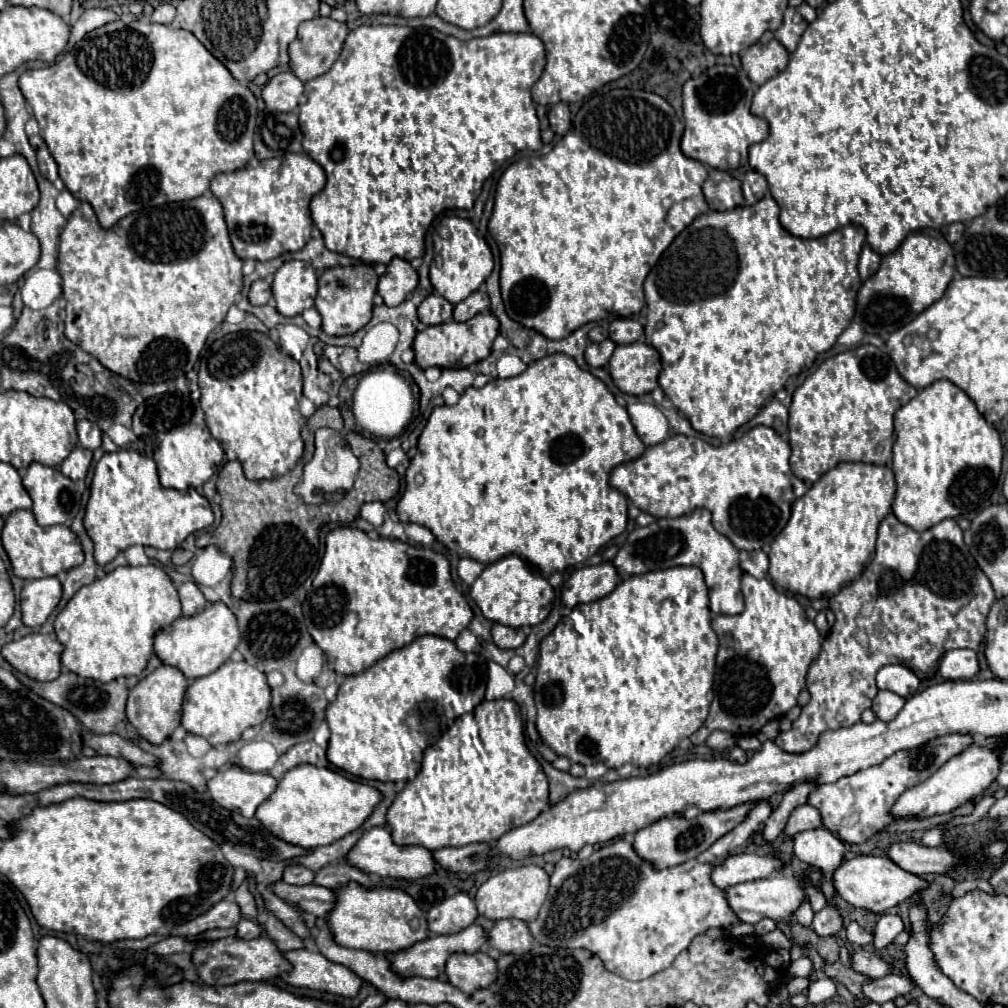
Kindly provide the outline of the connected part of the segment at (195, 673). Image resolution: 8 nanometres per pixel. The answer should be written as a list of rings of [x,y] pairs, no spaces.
[[[211,603],[201,613],[193,617],[179,617],[167,629],[155,635],[155,655],[171,667],[177,667],[189,681],[197,677],[205,677],[219,669],[229,655],[235,651],[239,643],[237,619],[225,603]]]

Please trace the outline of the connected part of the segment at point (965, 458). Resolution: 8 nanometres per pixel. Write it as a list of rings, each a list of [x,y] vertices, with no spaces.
[[[935,381],[933,385],[921,389],[915,399],[903,405],[895,413],[895,445],[893,445],[893,473],[897,481],[897,493],[893,501],[895,517],[909,525],[911,529],[925,531],[943,519],[957,519],[971,511],[981,509],[981,505],[991,497],[1003,459],[1003,447],[999,433],[989,425],[973,401],[951,381]]]

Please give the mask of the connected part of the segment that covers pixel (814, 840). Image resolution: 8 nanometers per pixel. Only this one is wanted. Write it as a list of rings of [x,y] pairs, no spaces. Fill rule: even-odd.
[[[811,829],[811,831],[801,831],[795,841],[795,855],[801,859],[801,851],[811,851],[811,855],[805,853],[805,861],[809,865],[821,865],[825,873],[829,875],[837,865],[841,865],[843,855],[845,855],[845,843],[837,839],[829,829]],[[825,853],[825,855],[817,855]],[[823,857],[823,859],[821,859]]]

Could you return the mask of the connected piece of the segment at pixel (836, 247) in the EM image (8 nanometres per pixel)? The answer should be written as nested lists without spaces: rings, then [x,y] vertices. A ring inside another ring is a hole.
[[[767,195],[755,205],[737,207],[731,211],[709,211],[707,215],[697,217],[689,227],[685,227],[675,241],[665,249],[661,255],[657,267],[653,267],[645,279],[645,301],[647,301],[647,323],[645,323],[645,339],[647,345],[657,349],[661,355],[661,373],[659,373],[659,387],[665,391],[665,395],[673,401],[673,405],[689,419],[691,427],[703,435],[709,437],[727,437],[733,431],[737,431],[741,425],[751,421],[763,405],[787,383],[791,375],[801,373],[803,369],[809,369],[815,361],[815,353],[827,351],[837,337],[843,333],[843,329],[851,323],[855,313],[855,295],[861,287],[861,279],[857,273],[857,261],[859,253],[865,245],[865,229],[857,225],[839,227],[829,235],[817,237],[817,239],[801,239],[785,231],[779,223],[779,209],[777,201]]]

